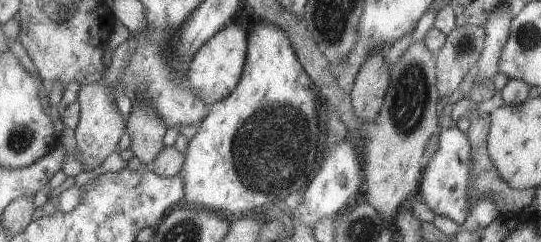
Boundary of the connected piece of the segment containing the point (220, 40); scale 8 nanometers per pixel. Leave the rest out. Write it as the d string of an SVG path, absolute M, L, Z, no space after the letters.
M228 24L219 32L216 32L204 45L194 54L190 62L188 80L192 90L206 102L209 108L212 104L226 98L238 86L240 76L244 72L248 56L248 30L245 30L240 24Z

